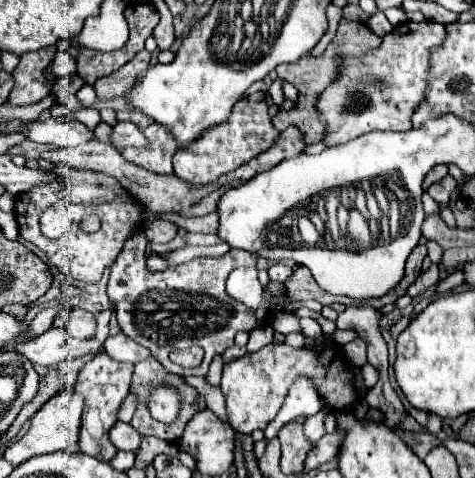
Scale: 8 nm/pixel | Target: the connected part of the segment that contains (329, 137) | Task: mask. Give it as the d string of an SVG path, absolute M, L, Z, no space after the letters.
M406 21L394 27L394 31L382 39L382 45L378 49L366 51L362 57L342 57L340 53L336 57L340 75L330 87L324 89L324 93L316 101L316 111L326 123L322 143L326 147L334 147L376 129L412 129L410 117L426 91L430 49L434 45L440 45L444 35L446 29L440 23Z

